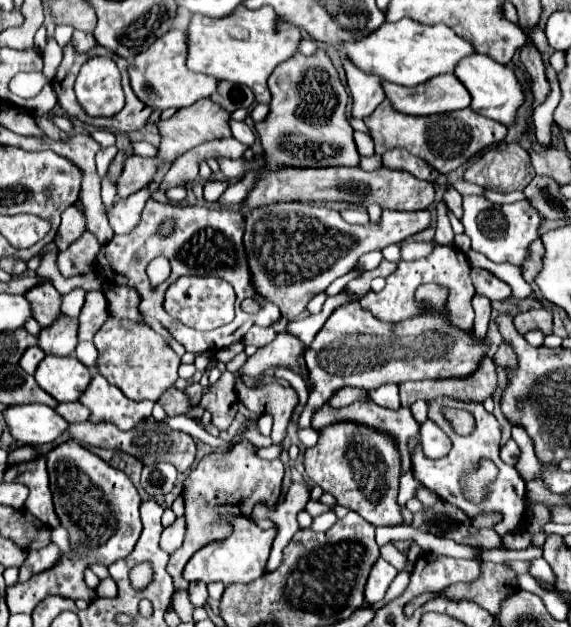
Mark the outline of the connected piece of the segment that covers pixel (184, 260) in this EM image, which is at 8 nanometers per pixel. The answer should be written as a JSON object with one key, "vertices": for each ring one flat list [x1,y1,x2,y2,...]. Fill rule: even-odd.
{"vertices":[[147,200,139,226,127,236,113,236,111,242,107,242,101,248,101,252,97,254,97,270,99,270,101,276,111,278,117,284,129,284,129,286,137,288,139,294,141,294,139,310,143,314,149,314,149,316,157,318,161,324,165,324,165,328,169,328,169,332,173,332,173,338,181,340,181,344,185,346,187,352,221,350,221,348,227,348,235,342,241,342,251,326,255,326,255,324,257,326,271,326,281,318,279,308,265,298,261,298,265,308,259,314,251,316,251,314,245,314,239,308,243,298,255,296,253,282,251,282,251,270,249,270,247,256,245,256,245,246,243,246,243,232,245,232,245,220,243,220,241,212,237,212,237,210,235,212,209,210,209,208,201,208,201,206,173,206,173,204,161,204,161,202,155,202,155,200],[167,218,173,218,175,228,169,236,161,236,159,226],[157,256,169,258,171,276,167,278,165,284,159,284,159,286,151,288,145,266],[191,274,193,276,217,276,217,278,227,280,235,288,237,308,235,308,235,320,231,324,221,326,217,330,211,330,211,332,195,332,193,328,187,328,185,324,177,322,175,318,171,318,165,312,163,300,165,300,167,284,175,282,181,276,191,276]]}

